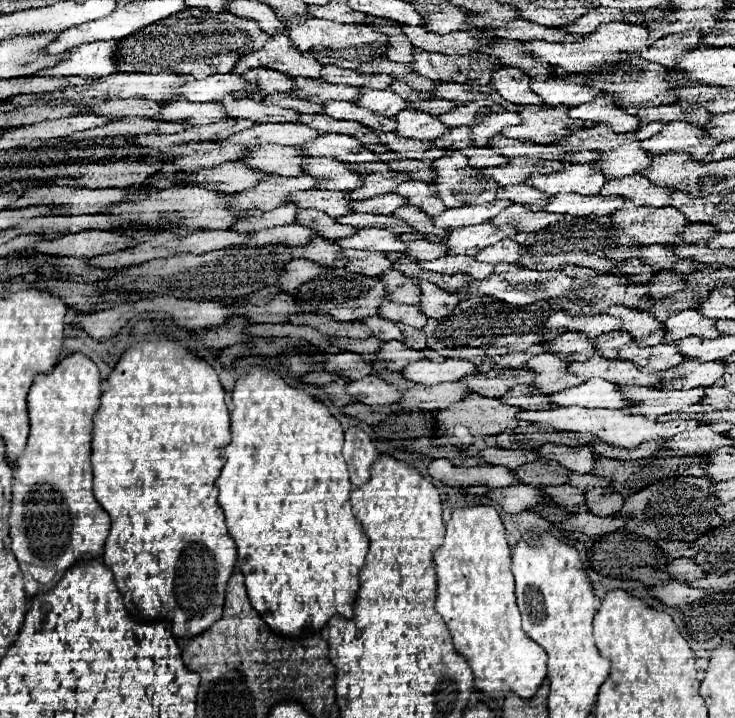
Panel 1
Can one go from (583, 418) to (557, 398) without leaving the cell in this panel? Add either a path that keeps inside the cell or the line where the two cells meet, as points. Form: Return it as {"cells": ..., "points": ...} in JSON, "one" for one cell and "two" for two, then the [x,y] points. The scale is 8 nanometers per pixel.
{"cells":"two","points":[[555,406],[580,406],[587,407],[590,409],[628,409]]}

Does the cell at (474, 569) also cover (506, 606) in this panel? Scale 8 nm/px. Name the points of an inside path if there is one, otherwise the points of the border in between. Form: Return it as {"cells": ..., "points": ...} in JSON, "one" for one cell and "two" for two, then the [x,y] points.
{"cells":"one","points":[[482,594]]}

